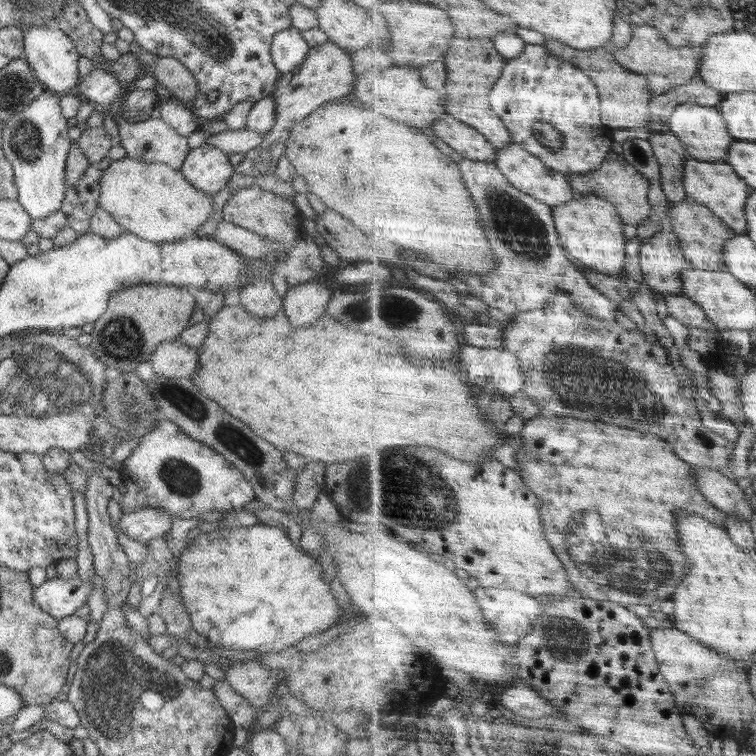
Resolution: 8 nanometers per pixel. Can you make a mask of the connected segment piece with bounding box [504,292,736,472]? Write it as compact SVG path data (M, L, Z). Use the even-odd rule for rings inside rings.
M561 292L560 295L553 296L551 304L548 304L546 308L538 308L534 311L518 313L518 318L504 327L504 333L506 333L504 348L510 349L512 353L516 353L516 355L522 359L521 364L528 378L532 378L532 382L536 382L536 384L546 384L546 386L550 386L550 390L548 390L550 394L548 394L546 398L554 396L554 398L550 398L550 400L552 400L552 410L556 408L556 415L574 417L587 421L602 421L608 424L638 430L643 433L656 434L674 444L676 454L680 454L680 457L684 458L686 462L692 463L695 466L702 466L702 468L712 468L723 472L729 471L730 464L734 462L736 443L730 442L728 438L724 438L724 436L720 436L720 434L716 432L712 432L712 430L704 424L700 410L696 409L696 407L692 405L692 401L684 396L682 378L680 378L680 374L672 368L672 364L670 364L670 360L668 360L668 352L666 352L662 345L648 341L642 330L628 330L628 328L625 328L622 324L618 324L616 320L607 320L596 316L590 316L590 314L586 314L584 310L578 308L578 304L575 304L575 301L567 292Z

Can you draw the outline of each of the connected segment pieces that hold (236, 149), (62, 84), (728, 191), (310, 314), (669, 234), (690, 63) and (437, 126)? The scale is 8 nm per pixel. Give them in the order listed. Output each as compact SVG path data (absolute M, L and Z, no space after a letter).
M248 129L232 130L208 136L206 143L214 145L228 153L246 153L264 142L266 133L258 133Z
M55 25L48 27L34 26L31 30L23 32L24 52L22 58L28 61L36 78L45 86L48 92L54 94L73 94L78 84L78 58L79 52L72 41L66 37Z
M691 157L686 162L686 176L684 176L684 184L688 196L696 199L700 204L706 205L724 219L729 226L740 236L749 232L748 213L746 206L751 198L753 191L752 186L744 177L738 174L736 167L727 161L701 161Z
M317 281L290 288L283 298L283 313L296 328L314 324L326 314L333 293Z
M668 228L642 244L640 251L644 282L659 294L685 295L684 272L696 269L687 258L679 235Z
M648 23L635 28L633 40L626 48L616 48L614 44L608 44L605 47L614 53L617 60L631 71L648 75L650 88L656 95L666 94L670 90L690 84L692 80L702 79L700 66L702 66L704 46L676 47L668 42L660 29Z
M446 114L431 127L438 138L455 148L470 160L496 163L501 148L496 146L475 126L469 125L452 114Z

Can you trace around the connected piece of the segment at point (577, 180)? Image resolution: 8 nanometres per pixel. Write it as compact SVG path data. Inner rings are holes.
M612 151L607 161L598 170L586 174L570 174L568 179L574 186L574 190L581 196L596 195L612 201L628 225L645 224L652 216L652 200L655 196L651 192L650 179L636 166L632 166L623 154Z

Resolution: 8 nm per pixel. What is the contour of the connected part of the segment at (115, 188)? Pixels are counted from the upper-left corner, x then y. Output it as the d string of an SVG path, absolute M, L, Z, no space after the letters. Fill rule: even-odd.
M130 157L112 161L102 172L98 207L110 211L124 232L154 243L176 243L198 235L200 226L216 214L213 196L196 189L180 169Z

